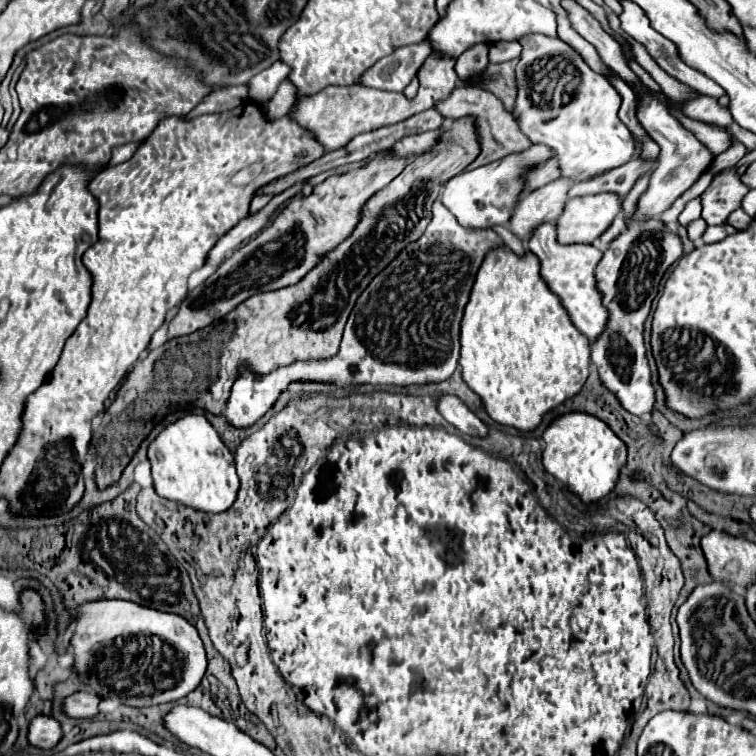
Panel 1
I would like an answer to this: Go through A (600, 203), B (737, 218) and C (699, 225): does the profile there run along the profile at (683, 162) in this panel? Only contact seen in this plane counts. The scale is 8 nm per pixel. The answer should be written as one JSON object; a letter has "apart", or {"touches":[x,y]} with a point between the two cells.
{"A":"apart","B":"apart","C":"apart"}

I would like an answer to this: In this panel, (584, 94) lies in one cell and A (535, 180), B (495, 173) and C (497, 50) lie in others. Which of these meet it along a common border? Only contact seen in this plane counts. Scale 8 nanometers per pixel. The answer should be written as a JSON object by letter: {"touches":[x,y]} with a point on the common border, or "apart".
{"A":{"touches":[557,165]},"B":{"touches":[547,146]},"C":{"touches":[521,49]}}

